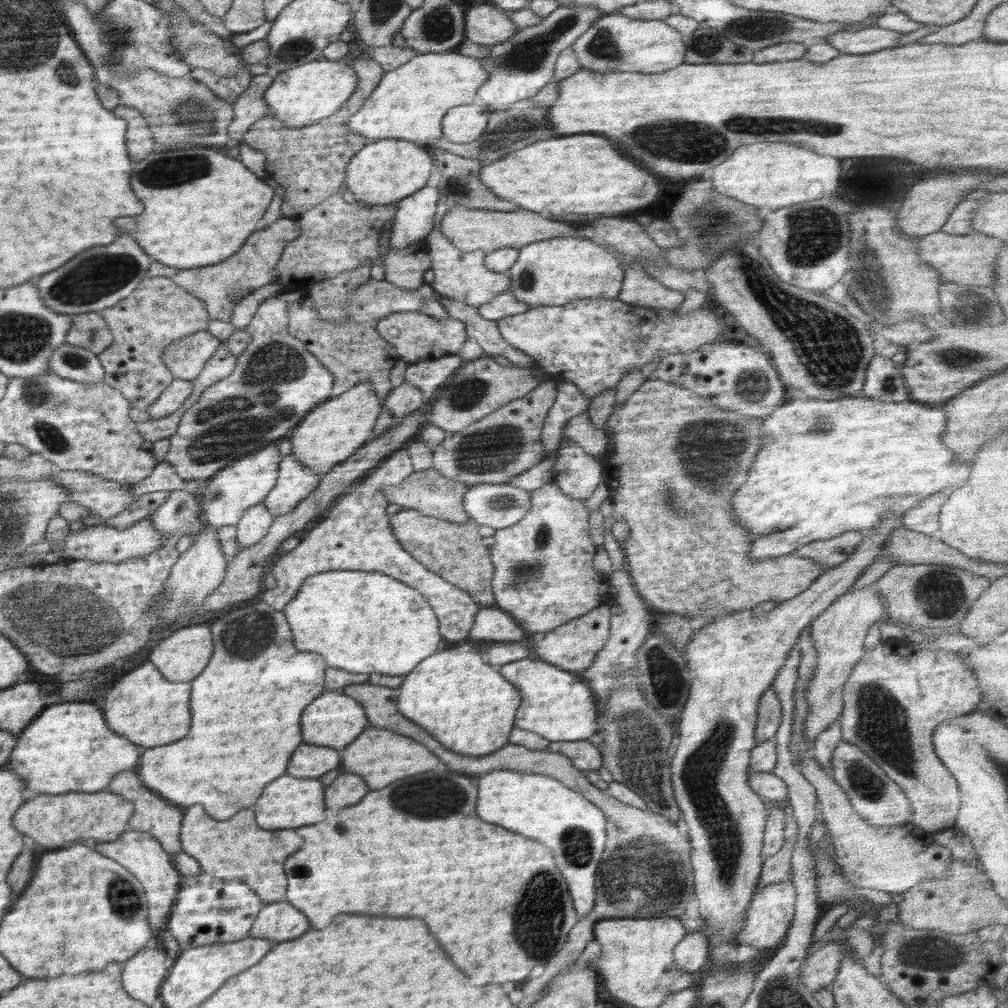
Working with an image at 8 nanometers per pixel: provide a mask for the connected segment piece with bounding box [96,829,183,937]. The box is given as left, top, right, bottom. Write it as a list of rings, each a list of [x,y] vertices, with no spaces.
[[[126,830],[121,838],[110,844],[98,844],[98,852],[106,852],[106,856],[114,856],[118,864],[124,865],[145,888],[148,897],[148,920],[154,936],[159,936],[162,930],[167,930],[168,918],[174,908],[176,894],[180,891],[183,876],[178,872],[171,854],[166,852],[160,842],[148,832]]]

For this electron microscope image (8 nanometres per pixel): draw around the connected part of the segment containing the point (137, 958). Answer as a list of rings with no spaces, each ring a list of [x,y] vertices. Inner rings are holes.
[[[161,946],[142,950],[126,962],[126,976],[122,976],[122,984],[126,984],[126,992],[144,1004],[156,1002],[160,998],[160,986],[169,972],[168,958]]]

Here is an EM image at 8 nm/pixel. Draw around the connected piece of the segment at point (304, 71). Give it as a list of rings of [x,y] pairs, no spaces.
[[[320,58],[278,73],[262,97],[268,103],[270,116],[281,120],[289,128],[300,129],[338,112],[356,88],[358,77],[349,62]]]

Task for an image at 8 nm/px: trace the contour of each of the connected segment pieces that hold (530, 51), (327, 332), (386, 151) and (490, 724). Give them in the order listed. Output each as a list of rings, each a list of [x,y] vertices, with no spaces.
[[[560,5],[544,17],[540,24],[518,28],[518,32],[512,38],[490,45],[490,54],[480,58],[482,67],[488,71],[488,80],[476,90],[475,101],[484,104],[488,112],[493,113],[507,109],[515,102],[531,99],[552,81],[558,55],[602,15],[602,11],[592,5]]]
[[[368,279],[366,283],[358,285],[348,293],[348,319],[344,323],[332,323],[324,321],[316,313],[316,304],[307,296],[302,296],[294,303],[288,303],[288,334],[298,338],[306,346],[308,352],[316,356],[320,364],[328,368],[328,372],[334,378],[334,384],[329,399],[335,398],[354,388],[354,385],[362,381],[370,381],[380,399],[386,400],[393,389],[388,377],[390,368],[400,358],[394,350],[394,346],[384,340],[378,334],[378,321],[380,319],[399,312],[420,311],[420,305],[424,301],[438,301],[438,293],[431,284],[424,284],[418,290],[404,290],[386,280]]]
[[[390,138],[368,142],[368,146],[357,152],[346,167],[344,189],[368,206],[396,204],[427,186],[433,165],[434,160],[425,146]]]
[[[444,646],[428,656],[412,672],[404,677],[399,686],[398,713],[424,726],[446,748],[482,756],[508,744],[514,716],[522,703],[522,693],[488,664],[478,649],[455,652]]]

